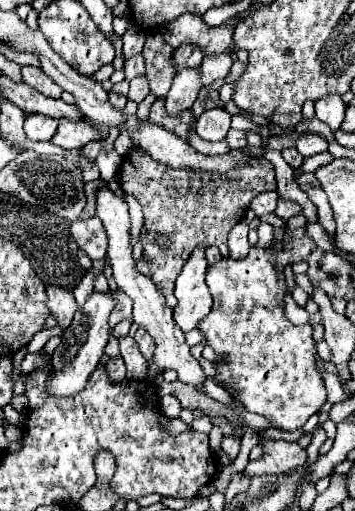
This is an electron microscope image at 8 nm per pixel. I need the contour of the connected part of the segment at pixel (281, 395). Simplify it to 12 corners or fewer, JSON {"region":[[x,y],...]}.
{"region":[[251,247],[209,265],[199,323],[215,383],[273,427],[299,429],[327,401],[311,325],[283,311],[283,267]]}

